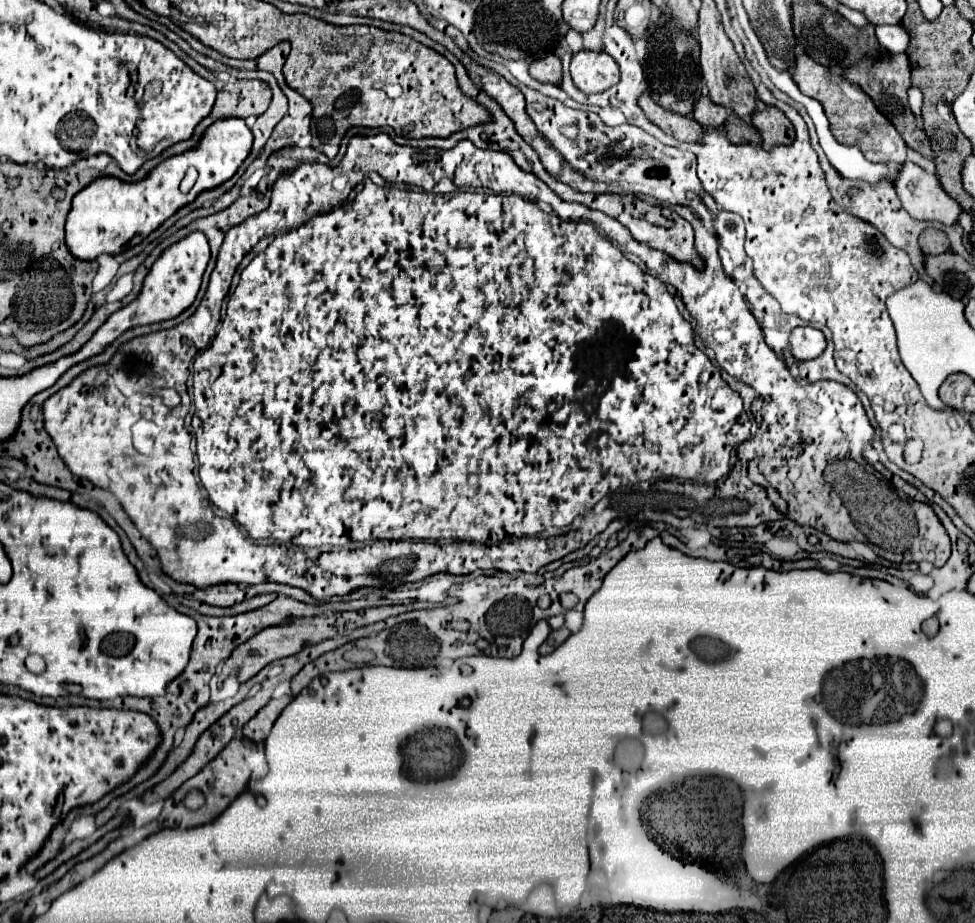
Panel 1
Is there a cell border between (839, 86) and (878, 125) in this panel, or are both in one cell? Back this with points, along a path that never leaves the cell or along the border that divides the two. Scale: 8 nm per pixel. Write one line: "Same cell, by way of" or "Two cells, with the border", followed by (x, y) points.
Same cell, by way of (848, 91)

